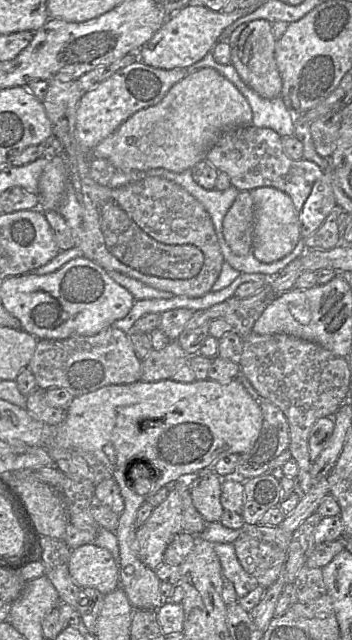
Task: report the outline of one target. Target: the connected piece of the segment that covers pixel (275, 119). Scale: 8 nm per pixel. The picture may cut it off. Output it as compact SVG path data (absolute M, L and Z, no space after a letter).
M212 52L187 68L187 74L202 68L213 68L228 79L248 101L252 110L251 125L258 128L270 128L282 138L294 136L295 115L285 106L281 97L265 99L249 88L239 77L234 66L219 64Z

